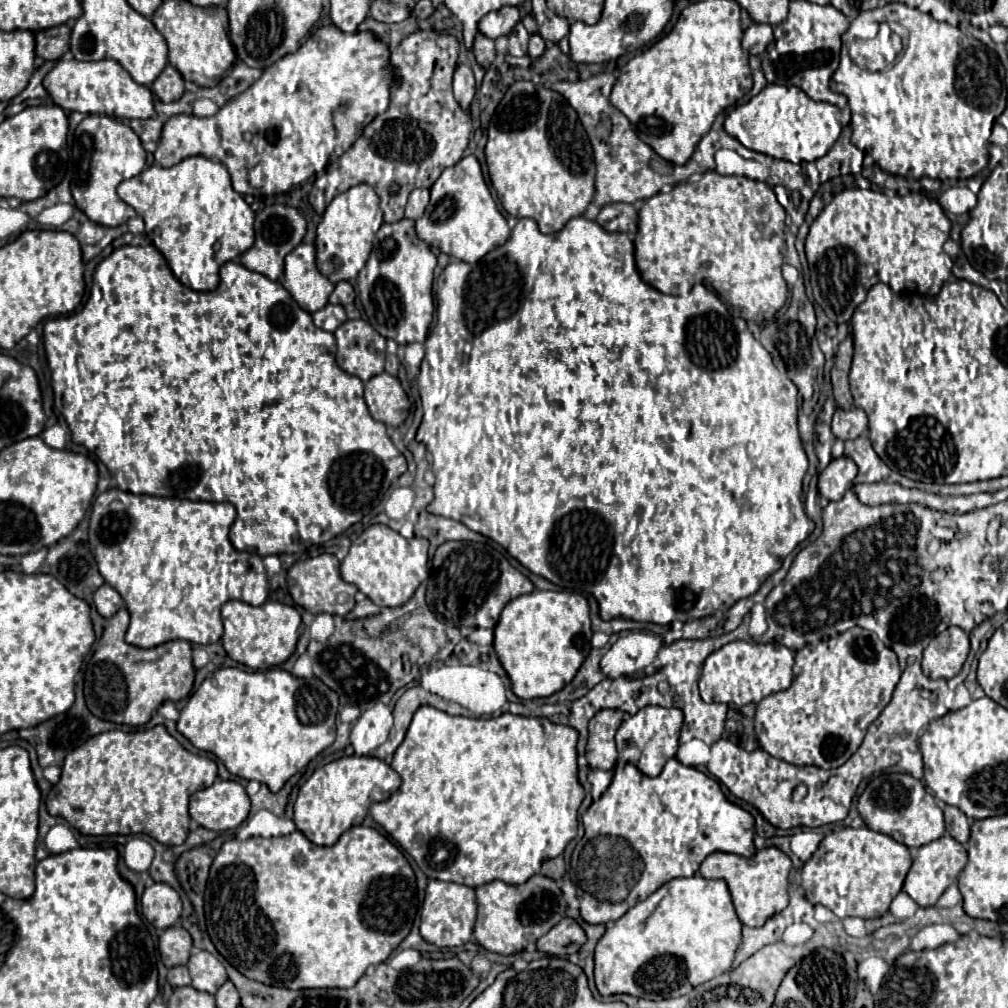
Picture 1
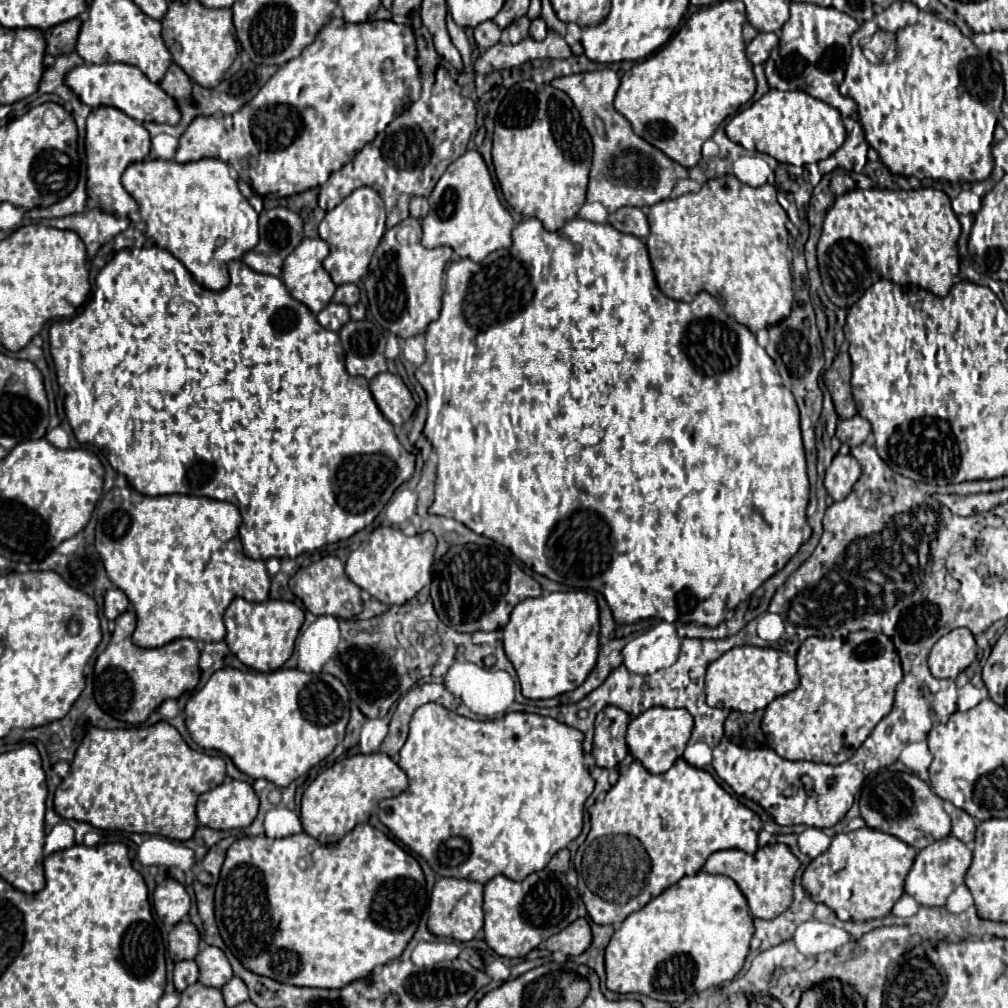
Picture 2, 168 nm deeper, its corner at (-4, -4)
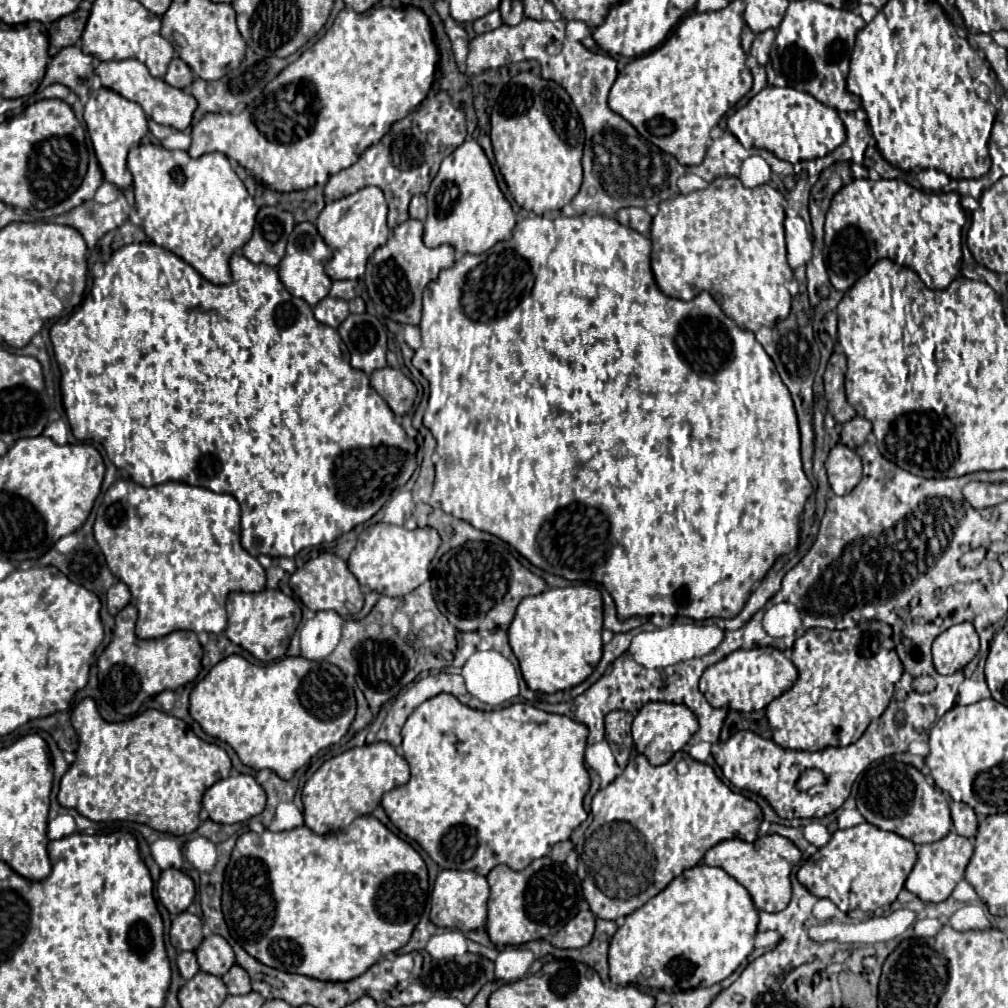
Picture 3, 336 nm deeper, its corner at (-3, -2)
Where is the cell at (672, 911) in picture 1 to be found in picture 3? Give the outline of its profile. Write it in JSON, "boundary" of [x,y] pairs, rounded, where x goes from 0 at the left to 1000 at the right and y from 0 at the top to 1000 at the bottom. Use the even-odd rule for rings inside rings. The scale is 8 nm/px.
{"boundary":[[[688,859],[669,871],[653,889],[621,909],[621,915],[605,933],[603,954],[609,978],[645,978],[659,984],[677,984],[692,978],[706,978],[722,970],[748,942],[752,903],[742,883],[716,861]]]}

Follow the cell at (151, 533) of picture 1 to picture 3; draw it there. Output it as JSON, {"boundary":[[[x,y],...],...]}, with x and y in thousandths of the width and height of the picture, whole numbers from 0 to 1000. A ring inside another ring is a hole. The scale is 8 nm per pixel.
{"boundary":[[[117,476],[113,478],[107,488],[101,494],[101,500],[95,508],[95,518],[93,518],[93,534],[105,554],[105,560],[109,563],[109,567],[119,573],[119,577],[123,577],[129,583],[129,589],[135,597],[137,603],[137,617],[135,617],[135,631],[137,633],[161,633],[173,625],[190,625],[190,627],[206,627],[206,629],[218,629],[224,623],[224,591],[228,587],[260,587],[264,581],[264,567],[258,562],[258,558],[248,552],[240,542],[238,542],[238,502],[234,498],[234,494],[230,494],[228,490],[214,490],[210,486],[204,484],[196,484],[196,482],[187,482],[181,478],[165,478],[159,482],[151,482],[151,484],[143,484],[131,476]]]}

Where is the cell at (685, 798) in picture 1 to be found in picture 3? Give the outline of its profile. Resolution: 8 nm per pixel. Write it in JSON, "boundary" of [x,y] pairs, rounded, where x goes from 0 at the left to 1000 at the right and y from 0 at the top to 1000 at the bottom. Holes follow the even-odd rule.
{"boundary":[[[679,744],[671,746],[657,760],[645,760],[643,754],[637,748],[633,748],[629,754],[623,756],[619,766],[607,778],[603,778],[587,792],[587,808],[587,825],[581,831],[577,845],[577,855],[581,857],[577,885],[589,909],[597,913],[611,913],[639,899],[645,891],[655,887],[671,869],[675,869],[683,861],[688,861],[698,851],[700,843],[710,839],[712,835],[724,831],[748,835],[752,819],[756,815],[756,804],[748,794],[742,794],[736,788],[728,788],[702,758],[687,754]],[[675,754],[683,756],[685,760],[681,768],[671,766],[671,758]]]}

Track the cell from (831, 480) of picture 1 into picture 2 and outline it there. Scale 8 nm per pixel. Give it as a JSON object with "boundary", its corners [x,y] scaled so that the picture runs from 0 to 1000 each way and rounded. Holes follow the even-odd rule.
{"boundary":[[[830,450],[824,458],[824,462],[820,464],[818,484],[826,496],[836,496],[844,488],[846,480],[852,476],[852,472],[854,472],[854,462],[844,450],[840,450],[840,452]]]}

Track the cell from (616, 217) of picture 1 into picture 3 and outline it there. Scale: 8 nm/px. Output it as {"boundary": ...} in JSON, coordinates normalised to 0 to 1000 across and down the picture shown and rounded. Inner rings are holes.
{"boundary":[[[617,206],[611,210],[611,218],[623,226],[629,226],[635,232],[643,232],[647,214],[639,206]]]}

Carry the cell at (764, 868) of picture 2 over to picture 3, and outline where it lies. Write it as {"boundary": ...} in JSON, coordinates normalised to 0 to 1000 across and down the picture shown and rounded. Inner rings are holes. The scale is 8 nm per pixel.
{"boundary":[[[764,827],[758,831],[752,831],[750,835],[742,837],[738,833],[718,833],[704,841],[698,849],[698,855],[702,859],[710,859],[720,863],[726,871],[730,871],[746,889],[748,899],[758,905],[774,905],[782,899],[784,889],[786,889],[786,879],[784,879],[784,865],[786,859],[794,855],[794,843],[790,841],[788,835],[782,831],[776,831],[772,827]]]}

